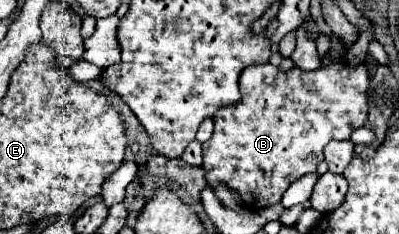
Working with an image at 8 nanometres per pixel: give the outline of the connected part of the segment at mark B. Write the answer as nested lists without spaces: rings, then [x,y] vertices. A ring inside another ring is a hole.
[[[264,64],[264,66],[248,66],[244,68],[244,72],[240,74],[240,94],[242,94],[242,100],[238,104],[234,104],[232,108],[224,108],[220,112],[216,112],[216,118],[214,118],[214,134],[212,134],[212,140],[208,140],[208,144],[202,146],[202,152],[204,152],[204,170],[206,170],[206,180],[208,180],[208,186],[210,188],[216,188],[216,186],[226,186],[230,190],[234,190],[240,198],[242,198],[242,204],[248,206],[248,208],[266,208],[266,206],[272,206],[272,204],[278,204],[282,200],[282,194],[288,190],[288,186],[292,182],[296,182],[298,178],[310,174],[310,172],[316,172],[316,166],[324,160],[324,146],[330,142],[330,140],[350,140],[350,134],[364,126],[366,124],[366,112],[368,112],[368,104],[366,104],[366,90],[368,90],[368,70],[364,64],[360,66],[348,66],[348,64],[330,64],[330,66],[320,66],[316,70],[302,70],[298,68],[296,64],[284,72],[280,66],[270,66],[270,64]]]

